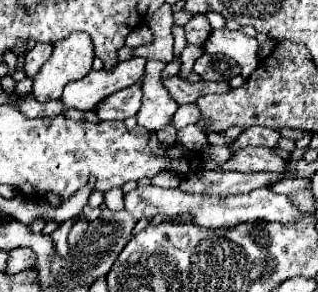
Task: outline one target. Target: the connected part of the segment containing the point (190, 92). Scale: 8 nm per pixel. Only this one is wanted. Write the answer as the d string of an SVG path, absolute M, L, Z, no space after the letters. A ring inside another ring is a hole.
M180 75L164 77L162 83L164 83L166 91L170 93L170 97L172 97L178 105L196 103L198 97L208 95L208 93L224 93L224 91L230 91L228 83L222 83L222 81L198 81L198 83L188 83L188 81L182 79Z

